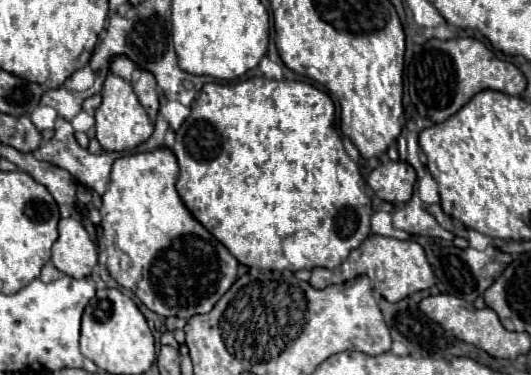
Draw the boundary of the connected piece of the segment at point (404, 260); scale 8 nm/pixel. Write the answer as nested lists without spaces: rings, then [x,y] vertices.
[[[370,235],[361,244],[358,251],[354,251],[342,263],[342,267],[334,269],[334,271],[328,271],[324,267],[314,267],[312,277],[310,277],[310,285],[316,287],[316,289],[322,289],[322,287],[328,287],[332,283],[348,281],[348,279],[352,279],[356,275],[367,275],[382,297],[392,301],[392,303],[434,285],[432,267],[428,265],[424,249],[416,241],[400,241],[400,239],[382,237],[382,235]]]

